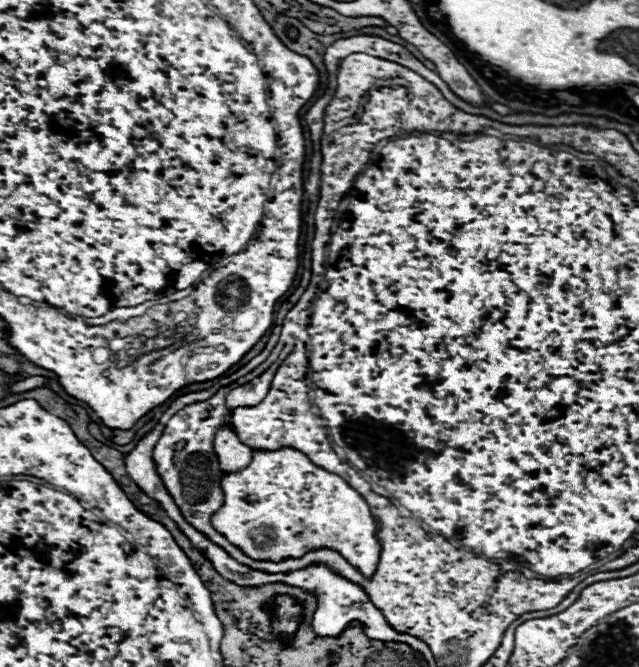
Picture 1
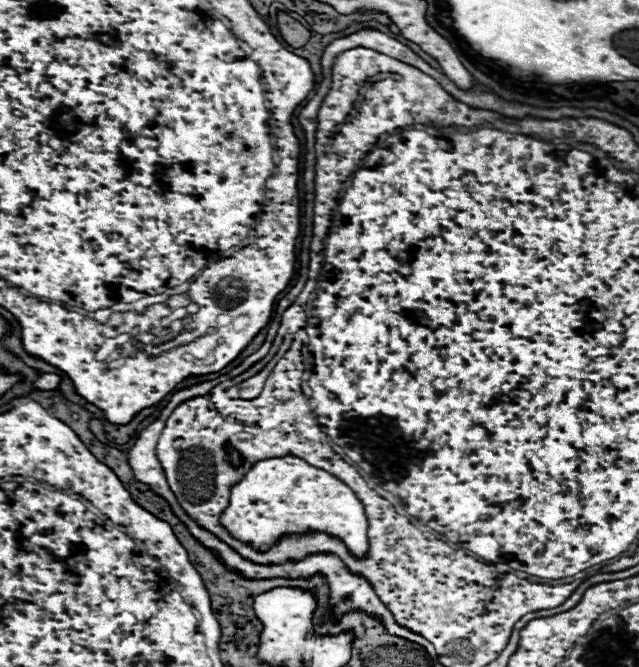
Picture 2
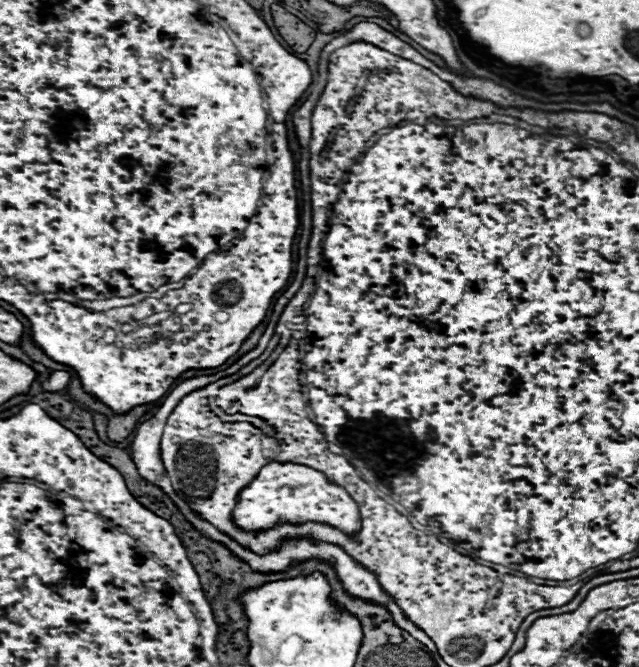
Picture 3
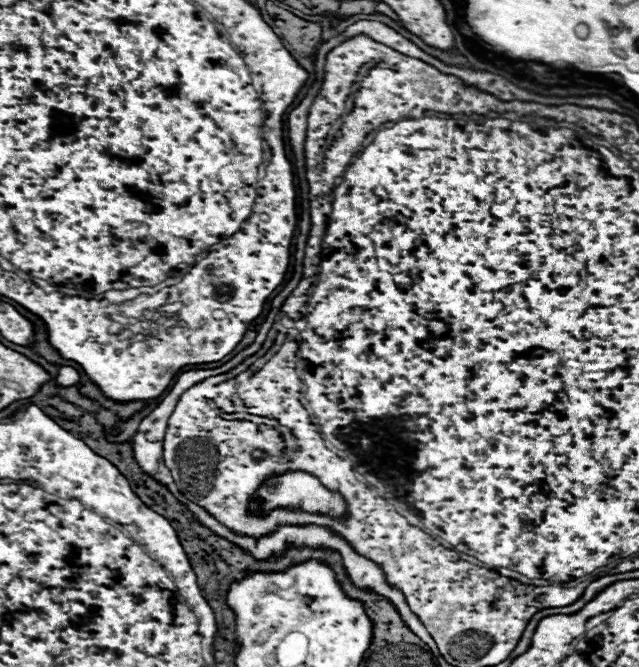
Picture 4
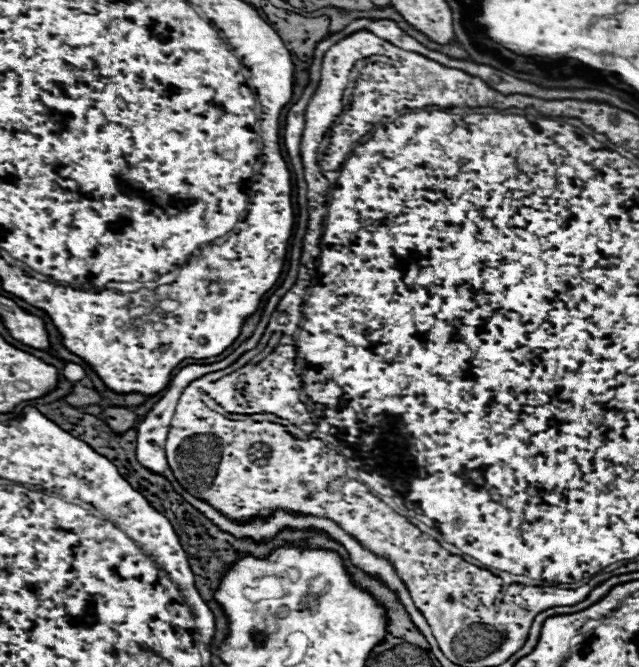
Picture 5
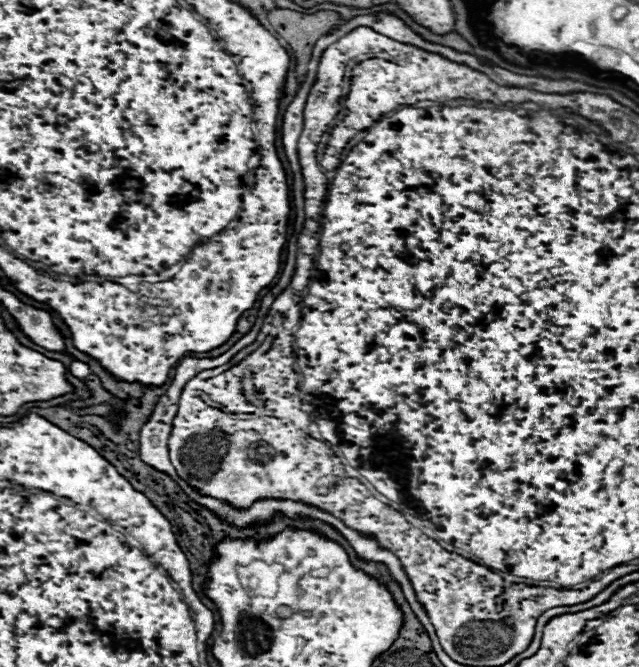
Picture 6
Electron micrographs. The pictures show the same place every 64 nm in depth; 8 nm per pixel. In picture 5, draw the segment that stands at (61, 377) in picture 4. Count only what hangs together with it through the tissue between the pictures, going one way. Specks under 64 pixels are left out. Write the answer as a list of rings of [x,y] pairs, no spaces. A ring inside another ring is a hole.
[[[66,364],[64,370],[62,370],[62,374],[64,374],[66,380],[70,380],[70,382],[78,382],[78,380],[84,378],[84,368],[78,366],[78,364]]]

